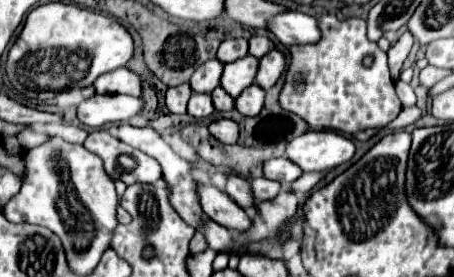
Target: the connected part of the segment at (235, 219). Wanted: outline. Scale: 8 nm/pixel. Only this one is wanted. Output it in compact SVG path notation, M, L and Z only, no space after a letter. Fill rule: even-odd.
M201 185L199 199L201 199L203 211L215 223L219 223L227 229L233 229L233 231L245 231L245 227L249 227L249 223L251 223L249 215L237 203L233 203L233 199L229 199L227 193L223 193L215 187L209 187L209 185Z

